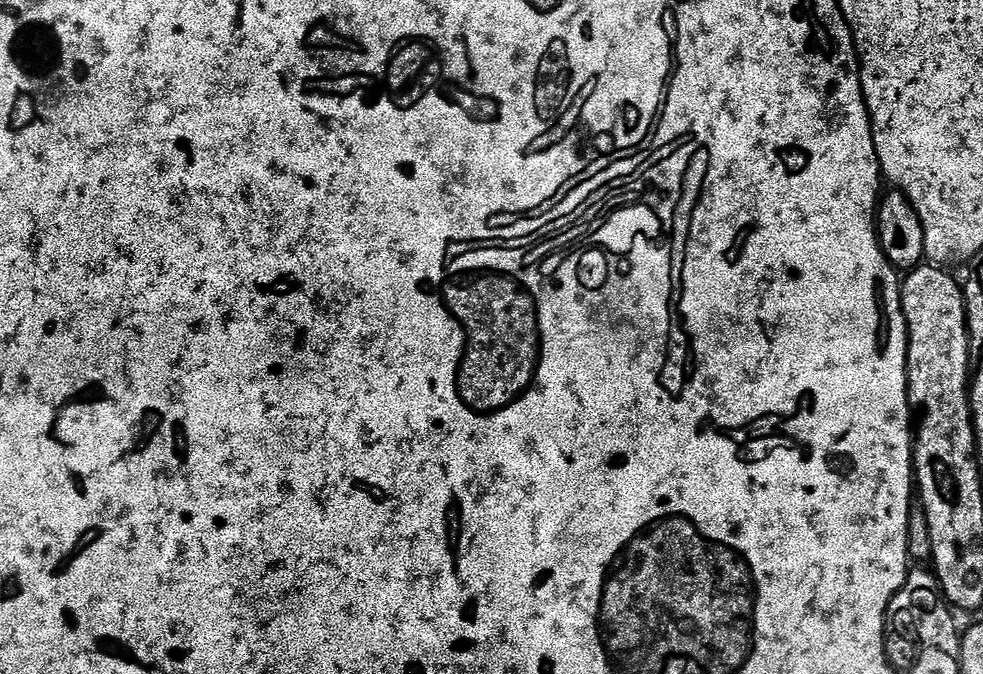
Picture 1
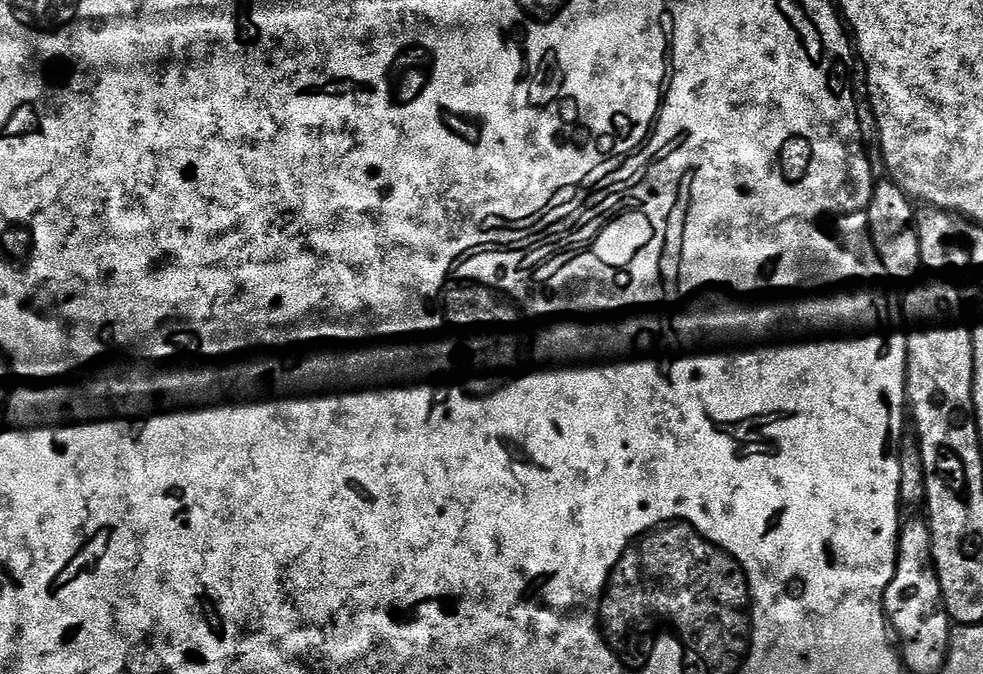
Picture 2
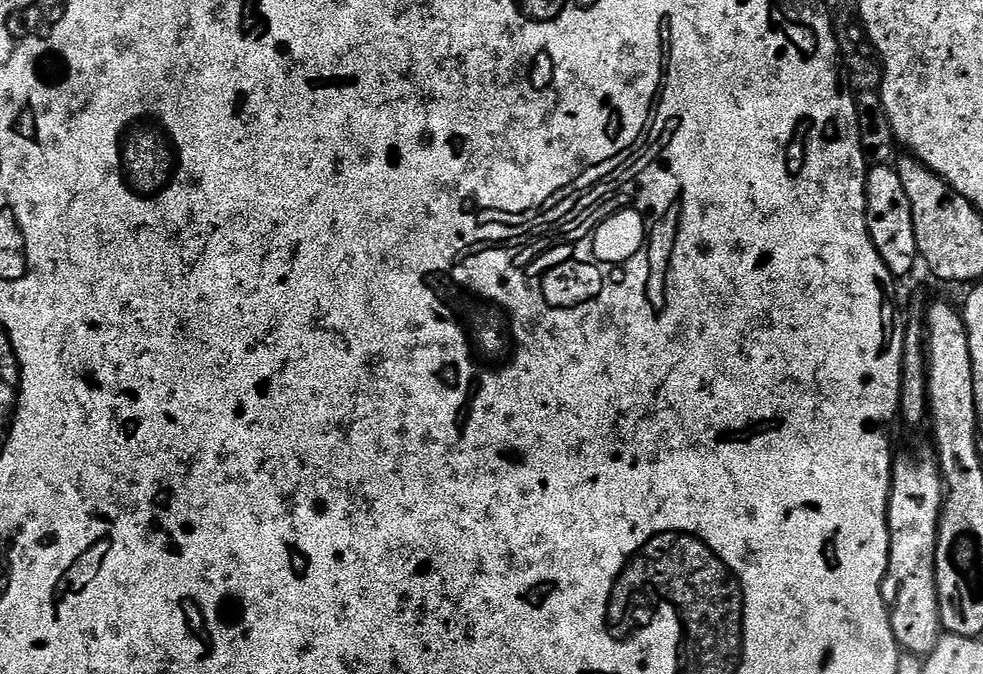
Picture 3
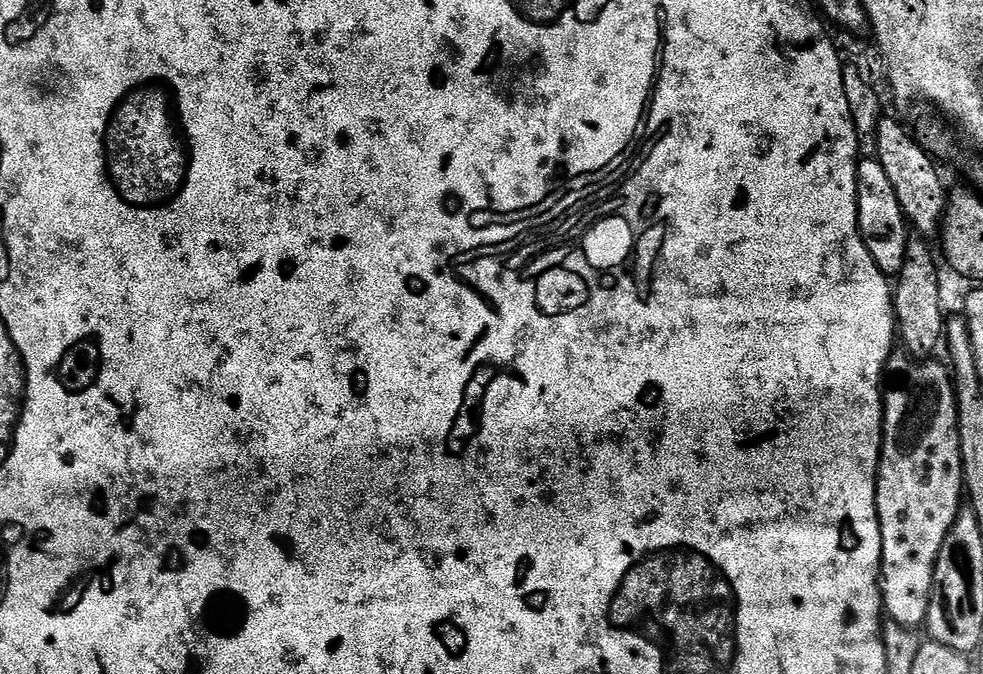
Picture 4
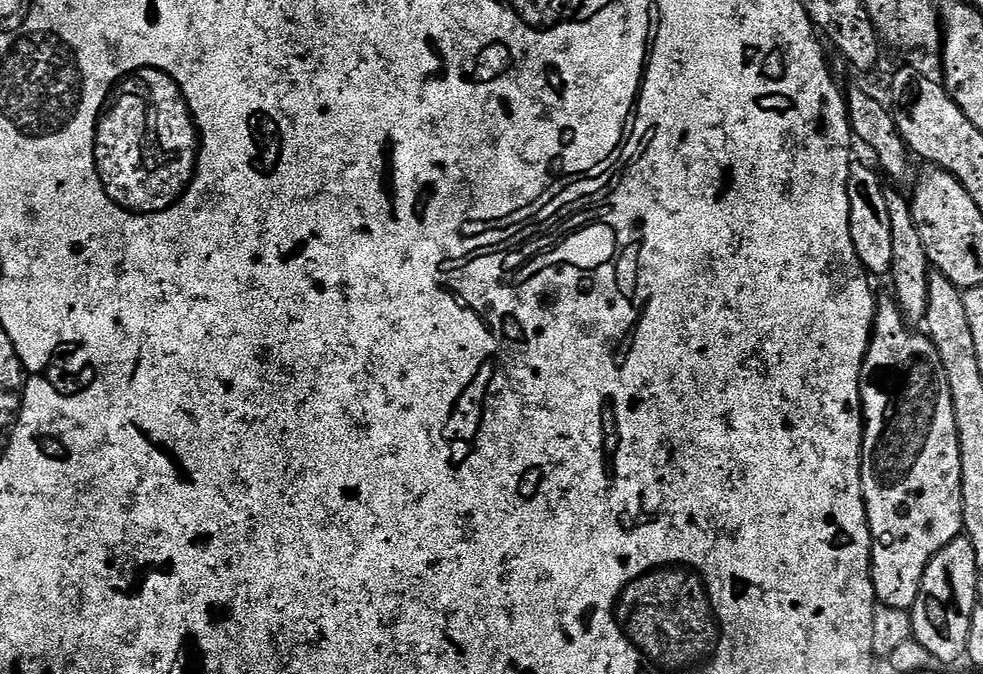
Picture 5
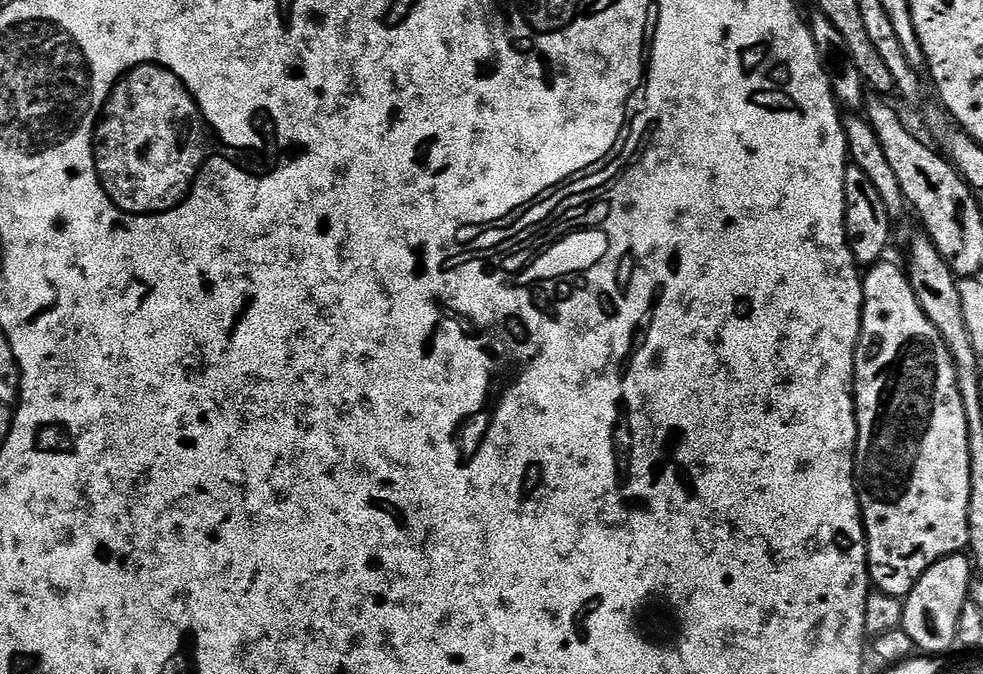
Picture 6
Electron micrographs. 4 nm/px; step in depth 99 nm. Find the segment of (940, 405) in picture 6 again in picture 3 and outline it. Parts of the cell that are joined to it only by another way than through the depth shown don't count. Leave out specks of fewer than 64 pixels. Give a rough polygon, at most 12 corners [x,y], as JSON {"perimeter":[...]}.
{"perimeter":[[935,455],[895,457],[882,602],[921,658],[942,635]]}

